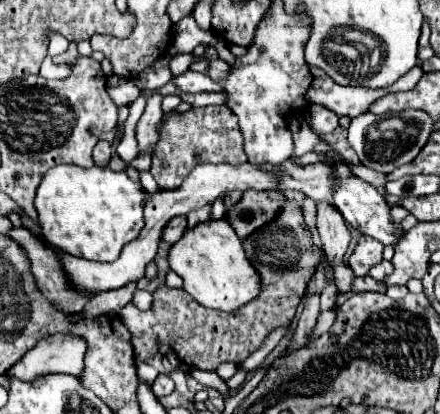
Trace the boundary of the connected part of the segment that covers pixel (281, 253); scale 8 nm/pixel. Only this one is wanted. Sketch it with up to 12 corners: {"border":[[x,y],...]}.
{"border":[[297,202],[243,248],[263,282],[235,312],[165,286],[123,320],[137,360],[239,366],[291,324],[325,258]]}

